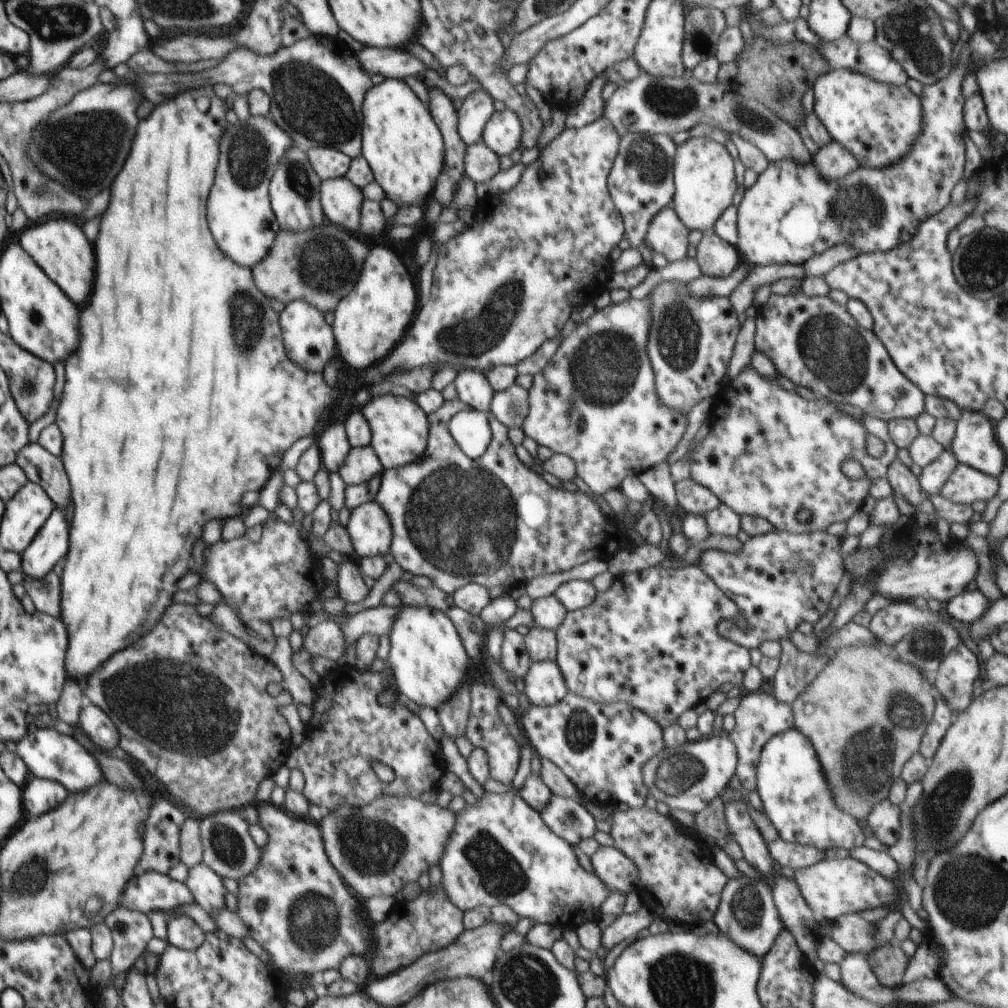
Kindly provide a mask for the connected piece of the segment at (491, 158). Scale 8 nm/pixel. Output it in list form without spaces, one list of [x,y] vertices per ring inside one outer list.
[[[482,138],[476,144],[467,146],[465,174],[475,183],[485,183],[501,170],[499,155],[488,148]]]

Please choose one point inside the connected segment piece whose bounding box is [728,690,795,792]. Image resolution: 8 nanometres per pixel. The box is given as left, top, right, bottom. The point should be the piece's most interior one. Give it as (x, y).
(759, 716)

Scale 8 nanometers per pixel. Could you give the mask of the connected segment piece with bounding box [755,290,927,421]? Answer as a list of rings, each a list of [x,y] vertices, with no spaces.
[[[802,290],[787,295],[772,293],[758,309],[755,325],[756,351],[772,361],[776,372],[797,386],[809,388],[818,397],[858,406],[866,415],[885,421],[916,419],[925,411],[927,395],[898,370],[876,333],[861,327],[848,312],[847,305],[834,302],[828,295],[805,295]]]

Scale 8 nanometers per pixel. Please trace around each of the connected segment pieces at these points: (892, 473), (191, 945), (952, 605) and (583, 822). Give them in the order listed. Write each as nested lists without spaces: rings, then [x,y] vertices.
[[[898,458],[894,459],[888,467],[886,477],[894,494],[903,496],[910,504],[917,508],[924,497],[919,477],[914,475]]]
[[[182,915],[167,921],[166,941],[179,949],[196,950],[205,941],[205,933],[193,919]]]
[[[965,590],[944,604],[943,610],[949,618],[971,624],[985,613],[988,603],[989,599],[981,591]]]
[[[552,795],[548,806],[540,813],[542,820],[548,825],[548,828],[569,842],[573,847],[578,845],[581,840],[589,839],[597,831],[596,820],[593,814],[588,812],[584,804],[571,798],[562,798],[561,796]]]

